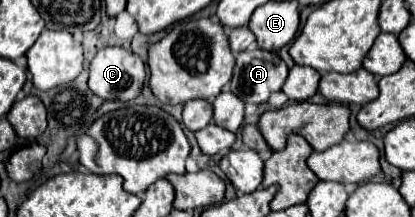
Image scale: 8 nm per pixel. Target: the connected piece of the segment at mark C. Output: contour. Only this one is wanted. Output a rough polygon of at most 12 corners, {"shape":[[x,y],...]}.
{"shape":[[104,47],[88,87],[102,99],[132,101],[146,79],[132,51]]}

